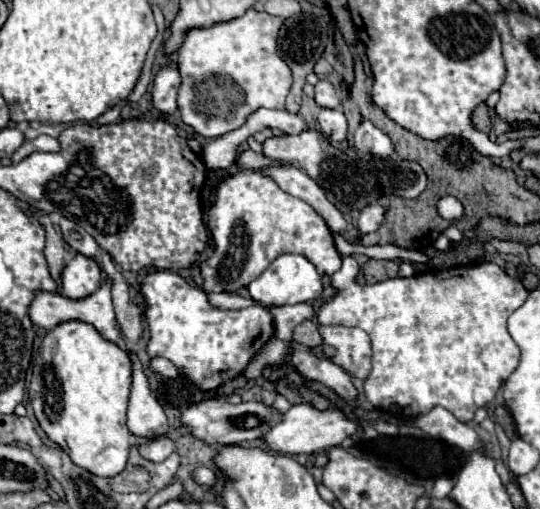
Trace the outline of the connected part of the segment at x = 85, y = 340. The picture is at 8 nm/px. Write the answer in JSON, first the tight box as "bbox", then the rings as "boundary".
{"bbox":[30,321,132,477],"boundary":[[[64,321],[58,323],[40,343],[32,383],[30,383],[30,399],[36,413],[36,419],[44,433],[58,443],[70,459],[98,477],[114,477],[118,475],[128,461],[131,448],[130,431],[126,427],[126,403],[132,383],[132,359],[120,349],[116,343],[104,339],[98,329],[84,321]]]}

